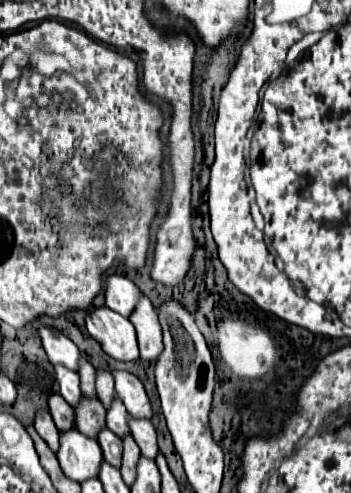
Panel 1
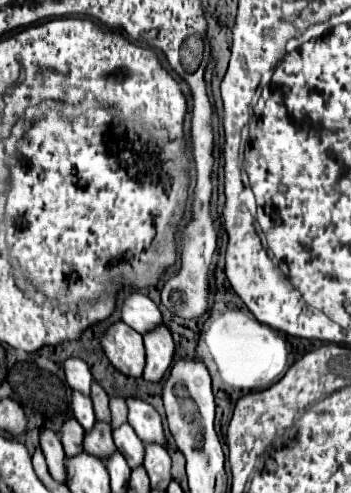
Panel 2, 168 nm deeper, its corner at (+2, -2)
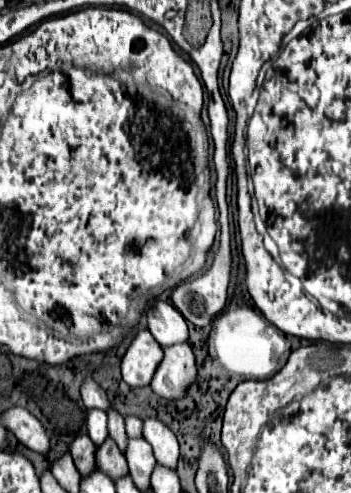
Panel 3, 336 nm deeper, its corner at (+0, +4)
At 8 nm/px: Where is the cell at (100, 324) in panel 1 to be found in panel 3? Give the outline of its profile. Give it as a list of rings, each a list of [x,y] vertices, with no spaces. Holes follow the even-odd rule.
[[[139,330],[121,360],[123,380],[133,388],[147,386],[153,378],[157,364],[161,362],[161,356],[163,350],[157,344],[157,340],[151,336],[151,332]]]

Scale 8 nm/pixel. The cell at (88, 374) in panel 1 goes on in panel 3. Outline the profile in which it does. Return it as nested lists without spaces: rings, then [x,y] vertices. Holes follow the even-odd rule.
[[[109,406],[109,408],[107,408],[107,418],[109,418],[109,436],[113,436],[113,440],[117,440],[117,446],[121,448],[121,452],[125,452],[127,434],[125,434],[123,416],[121,416],[113,406]]]

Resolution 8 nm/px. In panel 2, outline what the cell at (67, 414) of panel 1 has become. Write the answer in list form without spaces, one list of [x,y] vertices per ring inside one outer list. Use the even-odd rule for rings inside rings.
[[[71,418],[69,422],[63,424],[61,442],[63,442],[67,458],[73,458],[75,454],[83,452],[83,428],[79,426],[79,422],[75,418]]]

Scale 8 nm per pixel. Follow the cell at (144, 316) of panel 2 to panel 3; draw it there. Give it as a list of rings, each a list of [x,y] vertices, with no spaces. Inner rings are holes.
[[[153,300],[147,310],[147,328],[161,346],[187,342],[187,322],[175,306],[163,300]]]

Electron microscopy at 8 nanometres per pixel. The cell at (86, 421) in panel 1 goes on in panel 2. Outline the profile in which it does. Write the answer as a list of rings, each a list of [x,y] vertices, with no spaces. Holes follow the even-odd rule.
[[[97,422],[95,428],[85,434],[85,452],[107,462],[107,454],[111,454],[111,450],[117,450],[111,438],[111,426]]]

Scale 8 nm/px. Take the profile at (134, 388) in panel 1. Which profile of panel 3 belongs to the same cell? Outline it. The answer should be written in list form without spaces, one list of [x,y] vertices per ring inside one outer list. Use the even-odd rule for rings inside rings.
[[[149,416],[143,420],[143,438],[153,446],[155,458],[161,464],[169,464],[169,468],[177,466],[179,458],[179,444],[175,434],[169,430],[167,424],[163,424],[159,418]]]

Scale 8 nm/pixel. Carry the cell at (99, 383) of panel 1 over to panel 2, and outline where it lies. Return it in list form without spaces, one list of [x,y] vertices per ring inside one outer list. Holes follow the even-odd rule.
[[[111,398],[111,416],[111,426],[121,426],[123,422],[127,422],[127,404],[123,398]]]

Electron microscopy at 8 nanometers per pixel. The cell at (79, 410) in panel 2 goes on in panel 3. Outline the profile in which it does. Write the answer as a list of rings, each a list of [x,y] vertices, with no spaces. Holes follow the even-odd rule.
[[[91,408],[87,412],[87,430],[89,430],[89,438],[95,444],[103,444],[103,440],[107,438],[107,414],[103,410]]]

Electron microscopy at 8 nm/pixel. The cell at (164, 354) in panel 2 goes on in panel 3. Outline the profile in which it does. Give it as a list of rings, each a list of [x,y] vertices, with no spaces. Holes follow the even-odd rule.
[[[187,342],[163,346],[163,360],[153,374],[151,388],[161,398],[177,400],[185,394],[185,388],[195,380],[195,376],[195,356]]]

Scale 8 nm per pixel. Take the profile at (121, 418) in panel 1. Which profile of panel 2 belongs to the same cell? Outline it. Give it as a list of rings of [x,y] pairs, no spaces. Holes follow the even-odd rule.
[[[123,424],[121,428],[115,428],[113,430],[113,440],[115,440],[117,450],[127,458],[127,464],[131,468],[143,464],[143,442],[135,434],[135,430],[131,430],[129,424]]]

